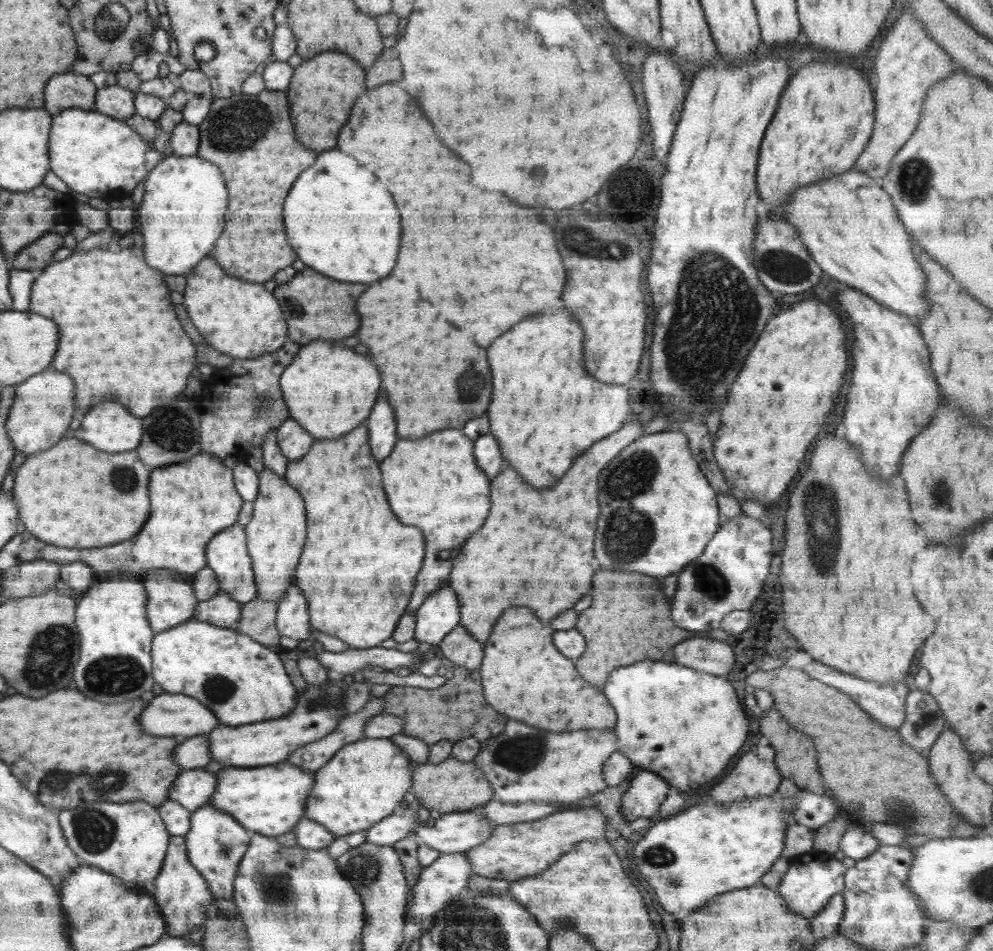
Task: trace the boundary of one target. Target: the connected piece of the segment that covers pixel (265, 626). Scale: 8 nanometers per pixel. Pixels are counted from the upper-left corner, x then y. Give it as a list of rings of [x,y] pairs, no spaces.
[[[260,597],[244,603],[240,612],[240,620],[234,626],[253,638],[265,647],[280,646],[280,631],[276,628],[276,616],[279,603],[277,601],[264,601]]]

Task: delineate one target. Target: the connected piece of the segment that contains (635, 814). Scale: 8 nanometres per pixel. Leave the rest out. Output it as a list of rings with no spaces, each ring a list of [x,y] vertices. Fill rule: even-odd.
[[[644,770],[633,778],[628,790],[624,792],[620,811],[630,823],[636,818],[650,818],[658,812],[668,790],[670,786],[666,784],[666,780],[654,772]]]

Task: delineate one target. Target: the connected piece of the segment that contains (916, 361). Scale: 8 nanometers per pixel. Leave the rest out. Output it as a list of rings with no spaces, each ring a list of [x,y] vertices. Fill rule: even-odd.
[[[840,290],[834,298],[850,320],[854,332],[852,344],[852,366],[856,372],[850,376],[848,388],[848,404],[844,408],[842,424],[846,428],[846,438],[862,450],[862,460],[870,468],[872,475],[878,479],[890,480],[894,474],[899,474],[902,465],[902,455],[918,436],[920,431],[934,418],[934,410],[940,404],[938,400],[940,389],[932,372],[930,351],[924,342],[918,323],[905,314],[896,312],[876,302],[860,290]]]

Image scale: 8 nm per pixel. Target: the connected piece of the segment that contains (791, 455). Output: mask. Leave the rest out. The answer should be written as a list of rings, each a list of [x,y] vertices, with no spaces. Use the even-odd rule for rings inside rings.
[[[804,300],[792,308],[776,314],[760,334],[756,346],[750,350],[738,380],[730,386],[728,404],[720,408],[721,423],[713,439],[714,458],[732,496],[742,500],[757,500],[770,507],[778,500],[790,480],[796,476],[802,458],[812,446],[826,414],[832,410],[836,392],[846,370],[846,340],[842,320],[834,310],[818,300]]]

